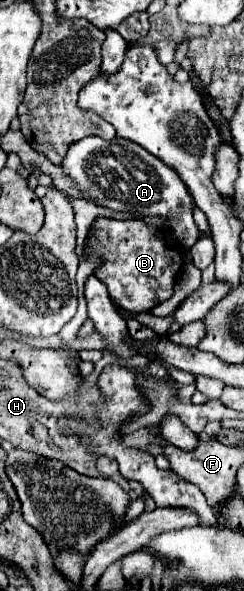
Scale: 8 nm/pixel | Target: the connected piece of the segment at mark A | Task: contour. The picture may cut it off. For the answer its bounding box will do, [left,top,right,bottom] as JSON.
[59,137,197,247]

